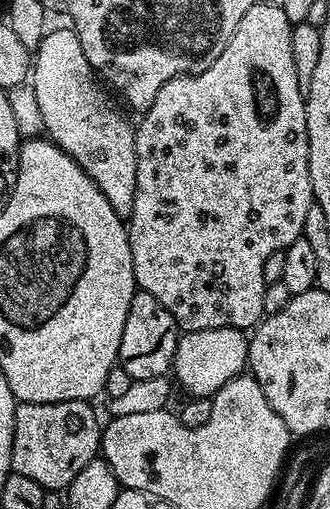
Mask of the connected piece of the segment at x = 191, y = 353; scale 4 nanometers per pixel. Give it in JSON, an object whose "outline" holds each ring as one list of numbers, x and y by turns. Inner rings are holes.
{"outline":[[238,327,184,331,177,338,170,368,175,382,188,397,211,397,226,381,241,374,248,366,249,336],[176,374,176,375,175,375],[180,382,180,383,179,383]]}

